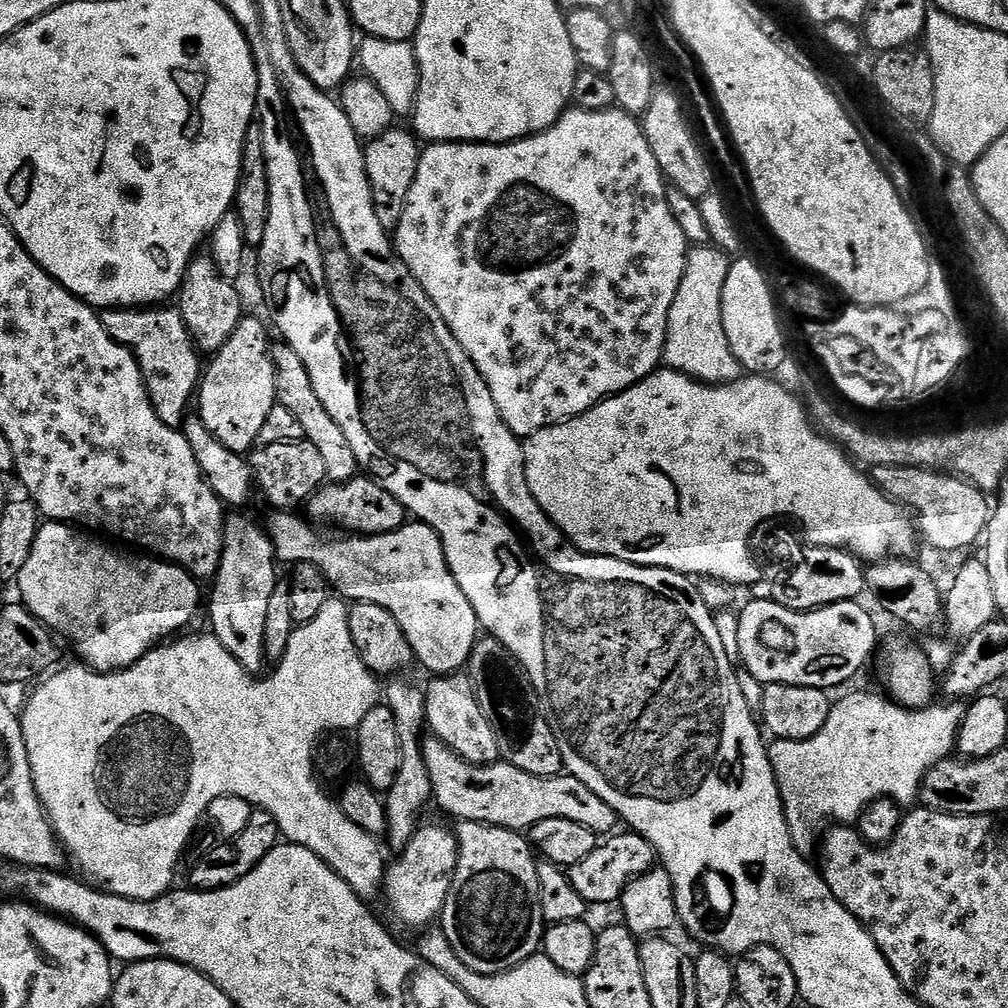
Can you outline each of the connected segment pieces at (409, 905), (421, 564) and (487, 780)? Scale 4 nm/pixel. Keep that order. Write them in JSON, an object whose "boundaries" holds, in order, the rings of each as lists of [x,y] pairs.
{"boundaries":[[[[426,824],[417,827],[403,852],[395,857],[396,861],[387,865],[382,889],[383,895],[388,895],[389,910],[406,927],[419,930],[427,929],[439,921],[460,853],[456,833],[451,827],[439,828],[436,824]]],[[[276,510],[266,523],[268,539],[276,551],[276,559],[281,565],[295,566],[310,563],[320,568],[328,581],[328,587],[337,597],[358,604],[382,606],[394,614],[398,626],[402,626],[402,634],[406,634],[406,642],[410,642],[412,655],[426,671],[436,676],[456,674],[467,665],[472,656],[482,629],[480,620],[474,614],[474,606],[470,606],[470,598],[462,594],[462,586],[454,578],[448,565],[444,544],[440,536],[428,524],[406,522],[398,530],[362,536],[359,534],[340,534],[337,540],[324,540],[324,536],[311,523],[306,524],[298,514],[288,510]]],[[[431,734],[423,737],[422,754],[426,770],[430,770],[432,800],[446,815],[453,816],[453,821],[469,820],[523,833],[538,822],[558,818],[578,822],[578,826],[586,826],[600,838],[617,831],[616,811],[606,806],[586,782],[578,782],[573,776],[526,774],[526,770],[518,770],[518,766],[507,762],[471,764]]]]}

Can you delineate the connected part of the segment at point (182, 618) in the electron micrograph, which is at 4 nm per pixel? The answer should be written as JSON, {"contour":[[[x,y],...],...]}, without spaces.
{"contour":[[[41,523],[34,538],[34,550],[30,550],[30,558],[26,558],[26,566],[22,566],[18,577],[19,599],[57,637],[65,636],[92,671],[121,672],[123,668],[137,664],[153,648],[185,631],[183,628],[196,616],[201,585],[185,568],[168,560],[152,554],[119,552],[111,548],[116,547],[111,543],[99,544],[95,539],[99,540],[71,524]]]}

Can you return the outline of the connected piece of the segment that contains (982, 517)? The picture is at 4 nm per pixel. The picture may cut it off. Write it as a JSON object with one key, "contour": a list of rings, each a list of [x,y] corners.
{"contour":[[[876,466],[871,469],[873,481],[885,494],[914,513],[918,532],[932,548],[940,552],[960,552],[971,544],[981,543],[990,519],[990,500],[967,480],[955,474],[933,472],[931,468]]]}

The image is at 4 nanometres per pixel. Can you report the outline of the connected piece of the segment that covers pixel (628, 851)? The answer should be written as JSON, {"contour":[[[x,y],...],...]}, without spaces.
{"contour":[[[622,832],[609,835],[603,842],[597,843],[596,848],[590,850],[586,858],[582,858],[582,862],[574,862],[574,866],[567,869],[570,886],[574,886],[575,893],[582,894],[589,906],[615,905],[634,877],[644,876],[651,868],[657,867],[658,857],[654,846],[650,846],[650,842],[646,842],[646,838],[642,838],[637,832]]]}

